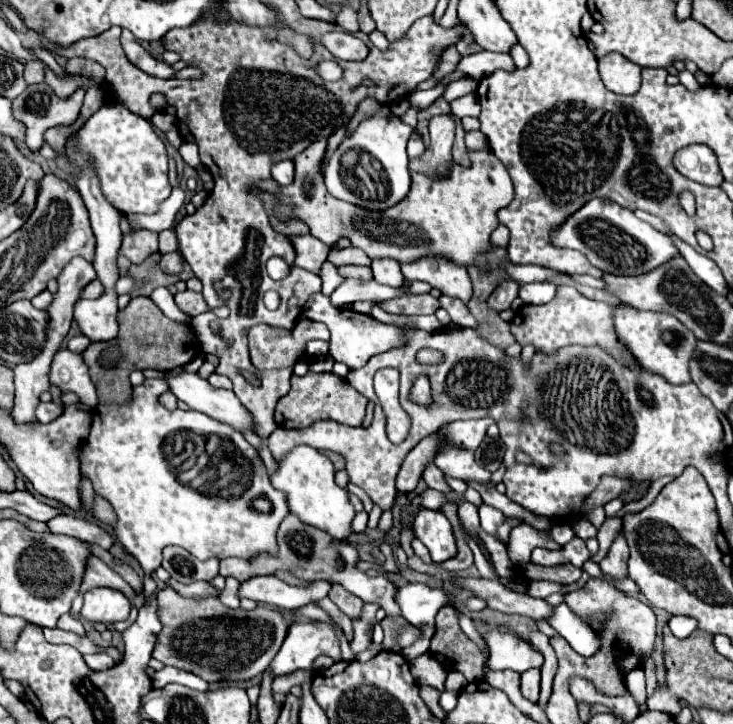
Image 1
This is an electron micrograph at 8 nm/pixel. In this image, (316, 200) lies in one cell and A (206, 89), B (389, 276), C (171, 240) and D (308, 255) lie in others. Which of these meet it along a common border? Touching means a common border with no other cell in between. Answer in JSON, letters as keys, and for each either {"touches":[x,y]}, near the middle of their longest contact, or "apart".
{"A":{"touches":[308,146]},"B":{"touches":[388,258]},"C":"apart","D":{"touches":[319,239]}}

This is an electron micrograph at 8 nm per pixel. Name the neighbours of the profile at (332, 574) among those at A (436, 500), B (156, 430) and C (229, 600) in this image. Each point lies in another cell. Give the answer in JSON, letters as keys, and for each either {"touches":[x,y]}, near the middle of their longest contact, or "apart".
{"A":"apart","B":{"touches":[262,553]},"C":{"touches":[233,577]}}

